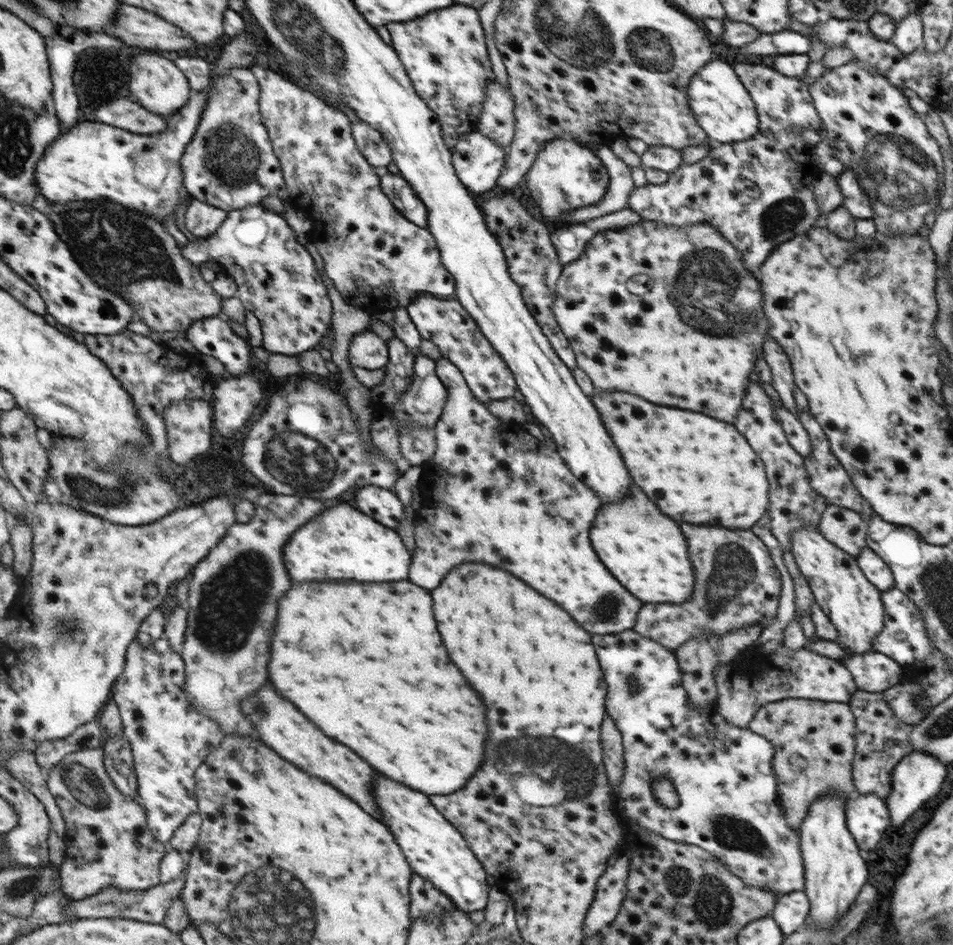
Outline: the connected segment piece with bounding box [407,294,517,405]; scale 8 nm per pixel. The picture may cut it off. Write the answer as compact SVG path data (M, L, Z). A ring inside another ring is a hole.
M428 294L422 295L409 304L407 311L422 337L436 344L442 356L461 369L477 403L486 405L490 401L516 394L517 384L508 365L456 298L439 299Z

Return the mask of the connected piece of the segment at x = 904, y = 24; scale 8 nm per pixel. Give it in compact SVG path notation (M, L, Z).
M914 11L896 24L894 36L889 41L902 53L912 54L914 50L921 49L924 44L920 14L921 11Z

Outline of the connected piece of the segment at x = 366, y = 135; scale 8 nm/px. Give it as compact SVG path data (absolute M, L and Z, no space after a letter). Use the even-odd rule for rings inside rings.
M360 121L353 126L354 140L364 158L376 168L385 167L393 160L390 144L372 125Z

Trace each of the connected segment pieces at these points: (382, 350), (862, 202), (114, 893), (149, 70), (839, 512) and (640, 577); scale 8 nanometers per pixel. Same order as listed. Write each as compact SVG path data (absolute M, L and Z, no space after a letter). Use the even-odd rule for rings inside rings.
M366 329L356 333L350 341L350 364L366 370L384 369L389 361L389 350L385 340Z
M845 170L837 178L837 183L844 197L841 206L848 208L854 220L870 219L874 214L871 207L870 193L860 183L860 176L853 170Z
M188 870L180 878L169 883L162 883L157 887L151 888L150 891L134 891L118 887L105 888L105 891L96 896L90 896L83 900L72 900L70 907L66 909L66 916L70 916L70 918L76 916L79 919L126 918L152 924L165 924L174 900L178 900L183 894L187 885L187 875Z
M144 51L142 56L136 56L132 64L132 92L133 97L148 110L162 116L176 115L194 95L193 85L189 77L177 66L177 61L170 60L166 53L154 51L154 54Z
M830 505L821 516L819 528L826 540L833 541L850 556L857 558L868 547L868 526L853 509Z
M634 484L634 496L630 500L621 500L620 503L606 503L606 508L602 508L602 516L598 516L598 524L594 525L594 548L598 548L598 556L602 556L602 564L638 596L642 602L672 602L672 604L682 604L693 598L694 592L694 568L688 558L688 544L686 538L680 532L680 526L664 516L656 504Z

